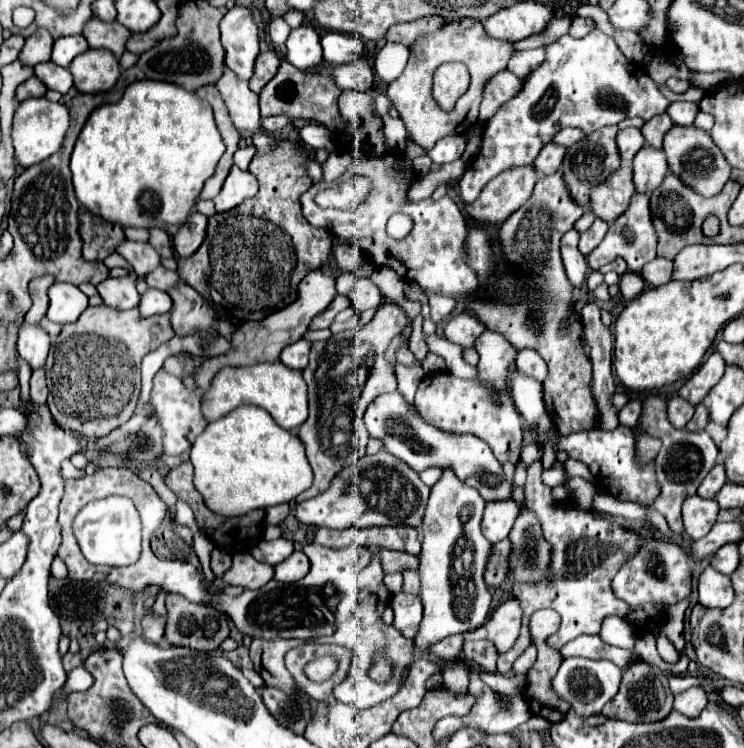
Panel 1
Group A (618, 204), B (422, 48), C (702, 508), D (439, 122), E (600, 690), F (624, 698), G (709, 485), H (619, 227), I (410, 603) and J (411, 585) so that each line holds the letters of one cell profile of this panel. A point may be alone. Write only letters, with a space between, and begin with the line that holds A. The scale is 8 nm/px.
A
B D
C
E
F
G
H
I
J

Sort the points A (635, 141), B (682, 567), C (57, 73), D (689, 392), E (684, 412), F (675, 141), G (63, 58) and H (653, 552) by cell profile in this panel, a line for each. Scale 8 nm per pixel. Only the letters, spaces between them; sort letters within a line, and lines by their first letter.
A
B H
C
D
E
F
G

